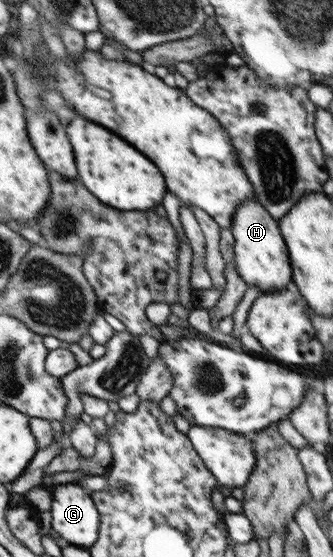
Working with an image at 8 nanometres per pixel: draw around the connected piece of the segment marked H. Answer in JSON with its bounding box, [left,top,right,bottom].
[230,199,292,293]

